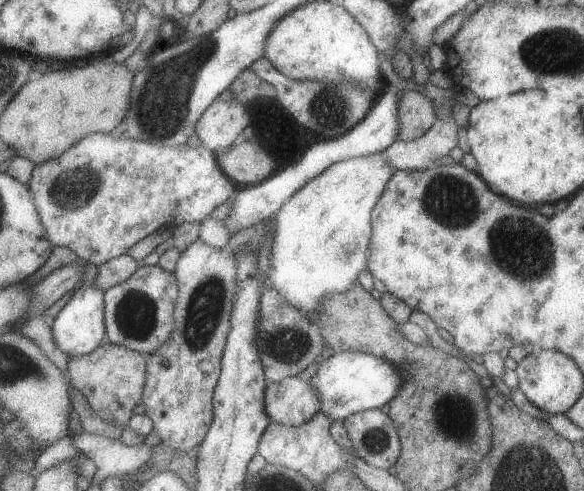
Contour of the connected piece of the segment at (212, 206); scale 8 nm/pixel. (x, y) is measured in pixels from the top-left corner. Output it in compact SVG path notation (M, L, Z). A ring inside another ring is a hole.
M92 134L90 138L84 137L77 145L69 148L61 157L53 158L47 162L36 165L29 182L42 224L45 226L48 238L53 246L65 246L71 249L80 259L97 265L112 261L122 255L128 255L130 249L136 246L141 240L149 237L157 230L166 227L175 228L184 223L203 222L210 214L224 202L233 200L237 194L235 182L222 170L217 159L217 154L206 146L193 148L192 146L164 146L151 142L138 142L132 138L114 138L112 134Z

